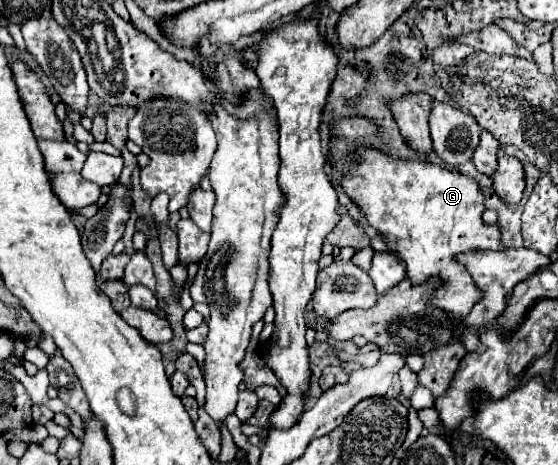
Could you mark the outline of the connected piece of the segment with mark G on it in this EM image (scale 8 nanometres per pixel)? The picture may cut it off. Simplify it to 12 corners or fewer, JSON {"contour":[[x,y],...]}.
{"contour":[[364,150],[342,188],[406,262],[442,276],[452,318],[480,300],[454,254],[502,250],[476,182]]}

